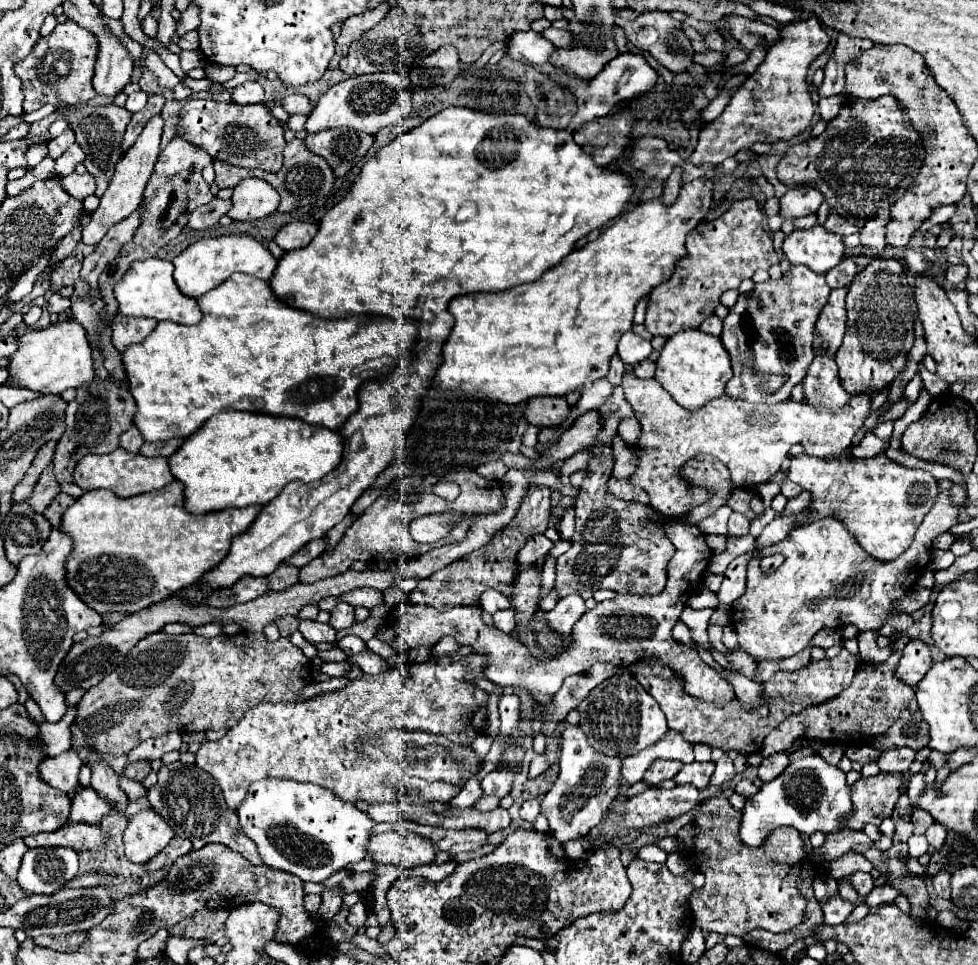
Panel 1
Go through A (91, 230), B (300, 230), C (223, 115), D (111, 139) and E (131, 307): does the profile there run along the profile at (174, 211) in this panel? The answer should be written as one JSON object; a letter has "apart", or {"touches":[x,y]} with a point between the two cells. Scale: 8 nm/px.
{"A":{"touches":[151,175]},"B":"apart","C":{"touches":[197,146]},"D":"apart","E":{"touches":[124,276]}}

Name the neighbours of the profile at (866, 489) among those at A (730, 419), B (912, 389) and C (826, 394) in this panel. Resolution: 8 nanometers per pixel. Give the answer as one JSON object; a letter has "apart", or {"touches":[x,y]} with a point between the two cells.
{"A":{"touches":[813,456]},"B":"apart","C":"apart"}

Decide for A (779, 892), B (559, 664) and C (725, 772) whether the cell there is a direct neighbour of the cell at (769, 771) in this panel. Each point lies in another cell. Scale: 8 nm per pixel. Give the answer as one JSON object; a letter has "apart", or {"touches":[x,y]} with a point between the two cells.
{"A":"apart","B":"apart","C":"apart"}

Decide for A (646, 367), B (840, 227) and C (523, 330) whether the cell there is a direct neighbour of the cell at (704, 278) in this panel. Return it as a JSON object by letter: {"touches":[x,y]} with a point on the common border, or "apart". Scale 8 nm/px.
{"A":"apart","B":"apart","C":{"touches":[680,258]}}

